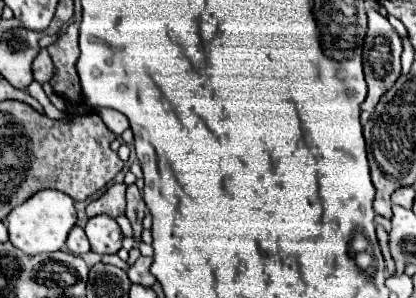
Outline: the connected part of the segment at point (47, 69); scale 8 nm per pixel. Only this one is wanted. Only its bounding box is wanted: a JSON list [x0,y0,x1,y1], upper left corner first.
[34,48,54,84]

